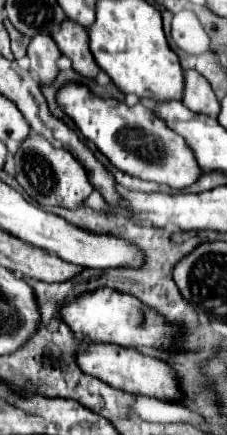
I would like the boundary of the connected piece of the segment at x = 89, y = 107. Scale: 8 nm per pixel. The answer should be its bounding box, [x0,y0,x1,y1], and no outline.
[57,81,201,189]

